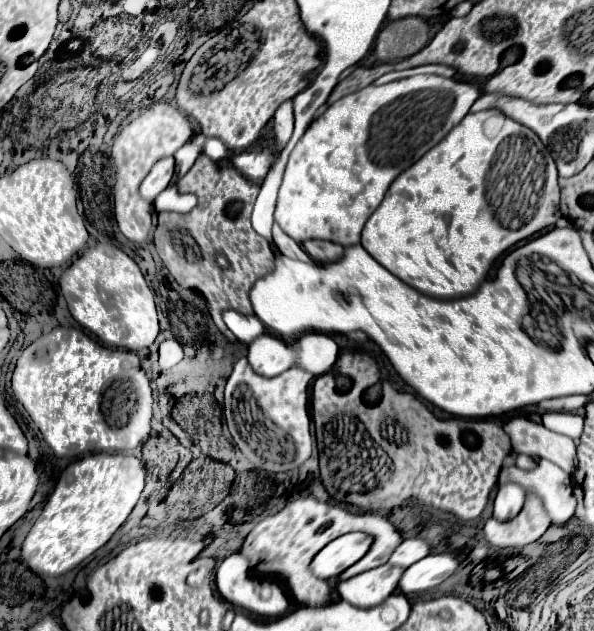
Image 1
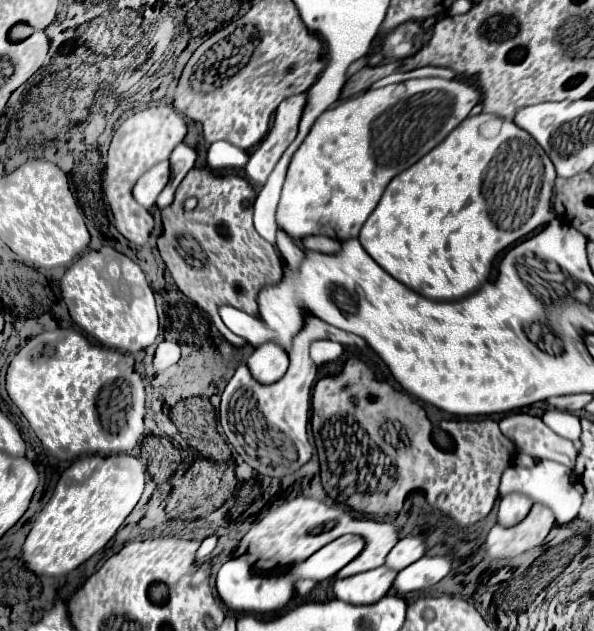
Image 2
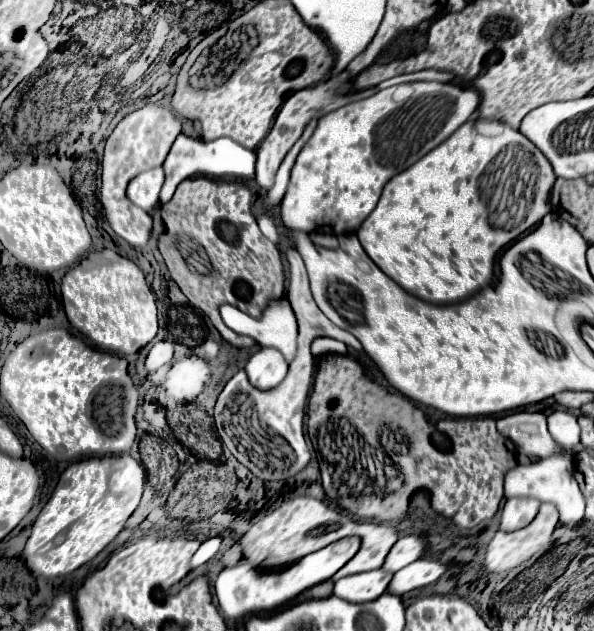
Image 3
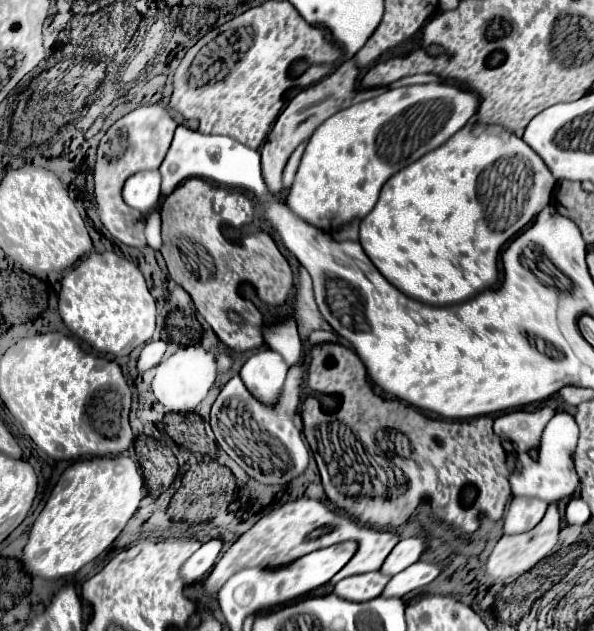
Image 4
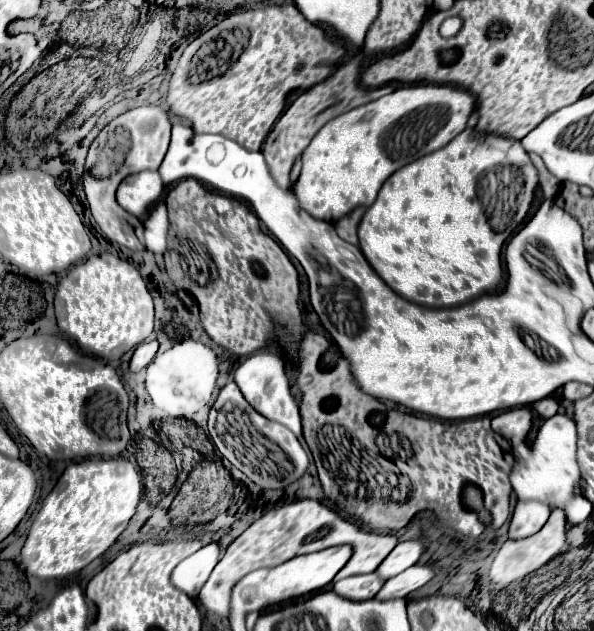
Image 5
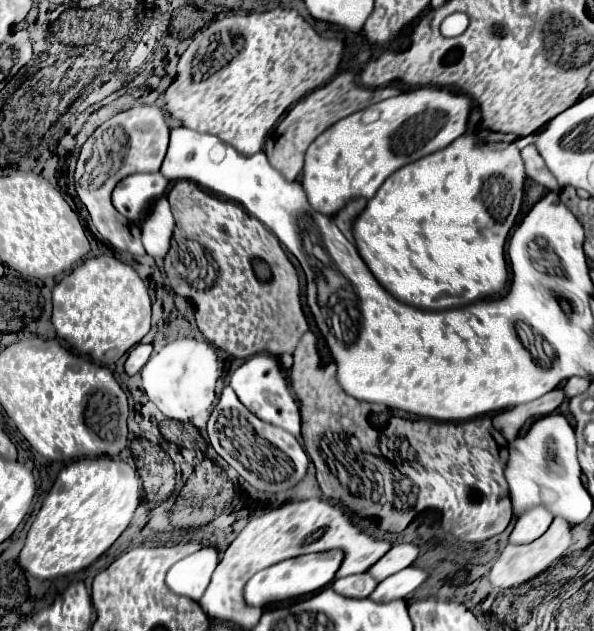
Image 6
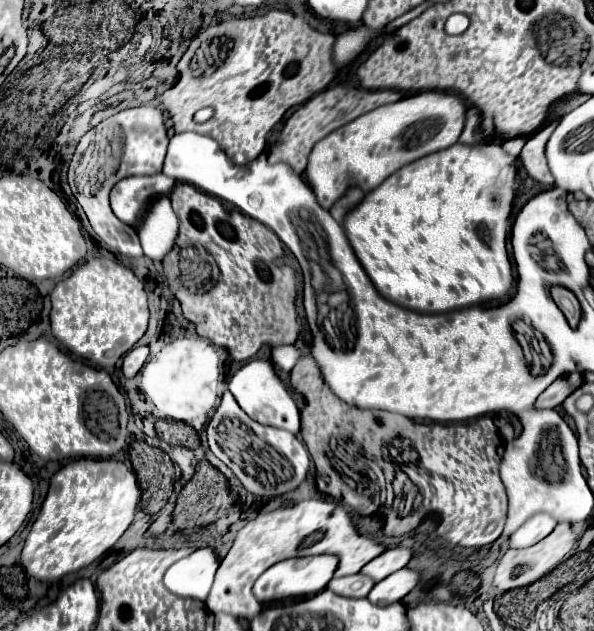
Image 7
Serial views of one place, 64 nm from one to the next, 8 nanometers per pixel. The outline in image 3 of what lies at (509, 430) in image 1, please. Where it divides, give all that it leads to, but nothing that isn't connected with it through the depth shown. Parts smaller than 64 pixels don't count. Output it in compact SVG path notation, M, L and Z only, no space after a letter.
M514 412L498 418L498 432L512 440L520 454L530 458L548 458L562 454L562 446L554 442L546 428L546 416L542 412Z

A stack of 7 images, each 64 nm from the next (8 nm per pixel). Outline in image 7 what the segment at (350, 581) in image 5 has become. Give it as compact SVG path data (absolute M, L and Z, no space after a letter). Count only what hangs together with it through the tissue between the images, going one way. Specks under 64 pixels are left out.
M352 574L352 576L344 576L344 578L332 578L328 588L340 596L364 598L374 588L374 584L376 582L364 574Z

